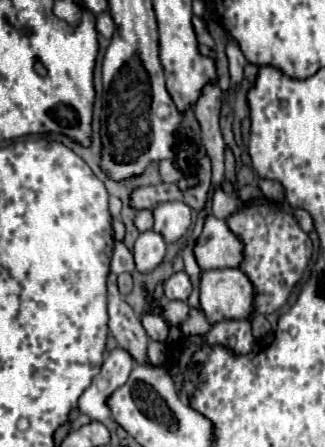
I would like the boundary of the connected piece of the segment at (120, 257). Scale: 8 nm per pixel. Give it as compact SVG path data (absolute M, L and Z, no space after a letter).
M116 241L114 253L112 253L112 267L110 269L116 275L120 275L122 267L134 267L134 257L132 257L132 253L126 249L126 245L122 241Z

